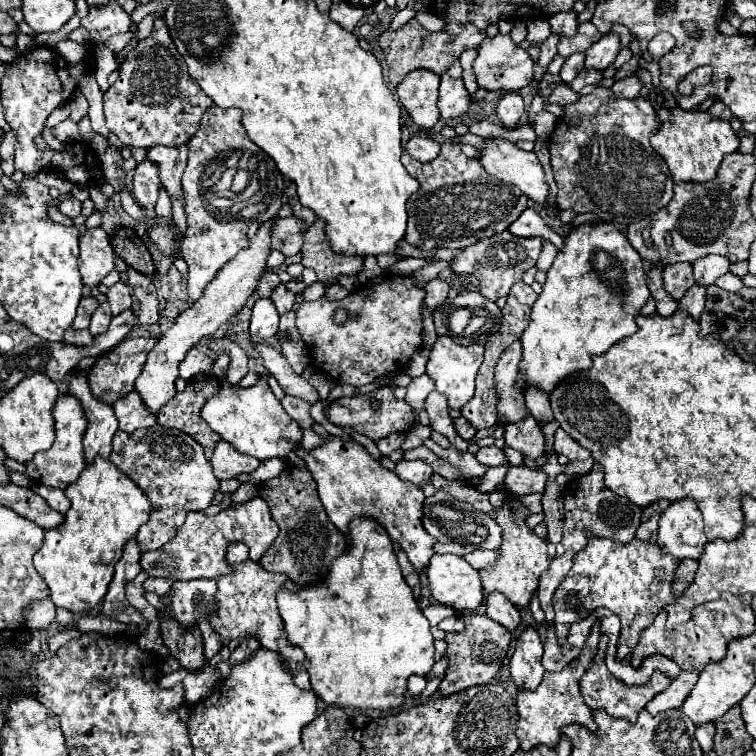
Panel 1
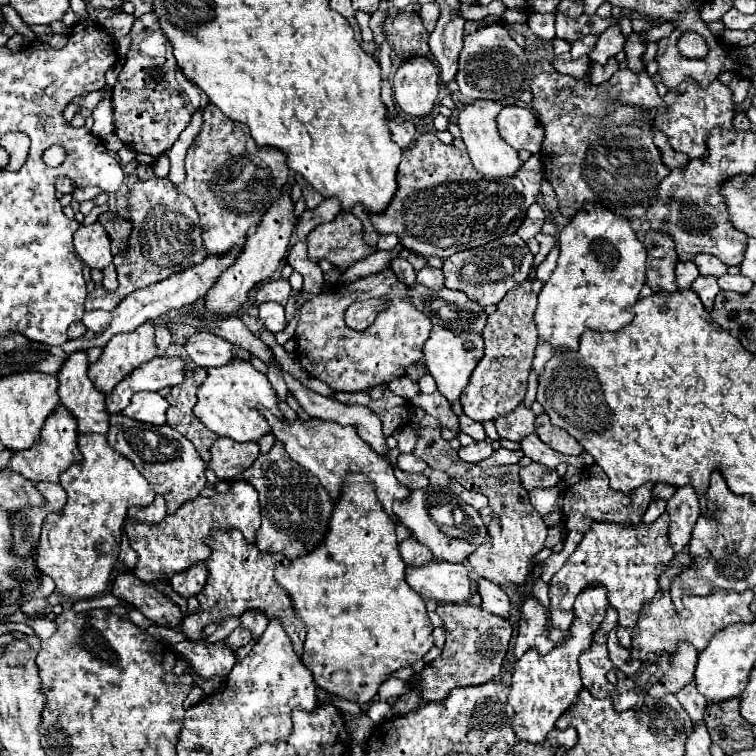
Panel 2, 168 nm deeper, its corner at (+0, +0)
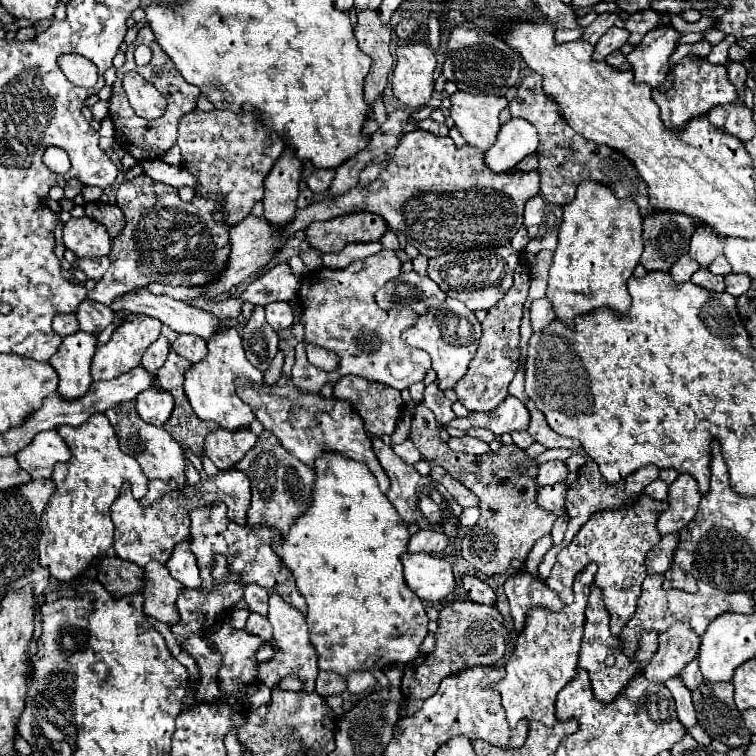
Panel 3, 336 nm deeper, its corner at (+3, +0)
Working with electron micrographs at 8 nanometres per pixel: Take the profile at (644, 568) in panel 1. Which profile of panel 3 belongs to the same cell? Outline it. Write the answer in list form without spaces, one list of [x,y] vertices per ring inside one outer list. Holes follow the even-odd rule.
[[[641,493],[633,505],[621,507],[621,509],[607,509],[595,513],[573,537],[573,541],[561,549],[557,555],[557,563],[551,569],[551,575],[547,577],[547,587],[559,593],[559,599],[569,605],[573,601],[573,577],[591,561],[597,563],[599,571],[595,575],[595,585],[603,591],[605,607],[611,615],[611,633],[617,637],[623,629],[623,625],[633,617],[637,597],[641,595],[641,583],[647,577],[645,567],[645,555],[651,547],[655,547],[661,539],[655,523],[657,517],[667,509],[667,503],[657,503],[655,499],[649,499],[649,495]]]

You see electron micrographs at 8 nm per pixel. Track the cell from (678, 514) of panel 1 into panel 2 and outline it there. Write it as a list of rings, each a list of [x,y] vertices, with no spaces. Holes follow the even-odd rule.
[[[690,485],[678,487],[672,499],[668,499],[666,513],[670,515],[670,545],[676,553],[680,553],[684,547],[688,547],[692,529],[700,517],[700,505],[694,489]]]

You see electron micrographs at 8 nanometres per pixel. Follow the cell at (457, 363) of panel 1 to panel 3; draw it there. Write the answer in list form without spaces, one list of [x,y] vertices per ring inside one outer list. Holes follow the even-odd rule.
[[[429,307],[423,315],[417,317],[417,323],[413,327],[403,331],[403,339],[409,345],[421,347],[423,351],[429,353],[441,391],[451,389],[465,375],[469,361],[475,357],[479,337],[481,337],[481,323],[475,319],[473,313],[451,313],[451,309],[447,307],[441,309]]]

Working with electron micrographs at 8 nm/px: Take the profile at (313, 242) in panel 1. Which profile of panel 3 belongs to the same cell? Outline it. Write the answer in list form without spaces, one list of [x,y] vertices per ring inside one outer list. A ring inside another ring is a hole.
[[[361,211],[321,223],[311,223],[305,229],[305,235],[309,245],[319,253],[339,253],[347,243],[353,241],[359,243],[379,241],[385,231],[387,231],[385,221],[381,221],[379,215]]]

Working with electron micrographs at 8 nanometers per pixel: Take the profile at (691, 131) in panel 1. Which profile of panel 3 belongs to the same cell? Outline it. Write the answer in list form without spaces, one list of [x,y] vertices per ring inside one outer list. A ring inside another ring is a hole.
[[[683,57],[671,73],[675,77],[673,83],[663,91],[655,89],[653,93],[653,101],[661,109],[661,121],[671,129],[679,129],[683,123],[697,115],[707,115],[707,111],[715,105],[733,103],[737,99],[737,91],[729,81],[725,65],[713,65],[705,57]]]

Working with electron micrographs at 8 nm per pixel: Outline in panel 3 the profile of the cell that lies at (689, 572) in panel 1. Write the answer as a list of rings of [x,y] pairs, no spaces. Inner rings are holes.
[[[677,533],[661,535],[661,543],[657,547],[653,547],[653,551],[649,551],[649,555],[647,555],[647,571],[649,571],[649,575],[665,573],[671,567],[673,551],[675,551],[677,541],[679,541]]]

